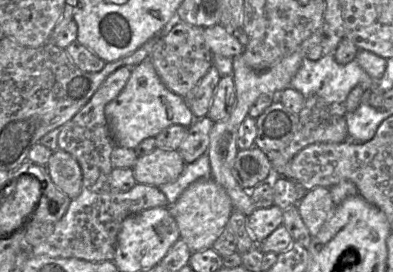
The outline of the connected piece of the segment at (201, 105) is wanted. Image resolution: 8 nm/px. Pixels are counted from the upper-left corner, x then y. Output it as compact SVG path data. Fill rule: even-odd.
M212 65L197 86L184 97L188 108L196 119L207 116L220 79L221 76L217 68Z

